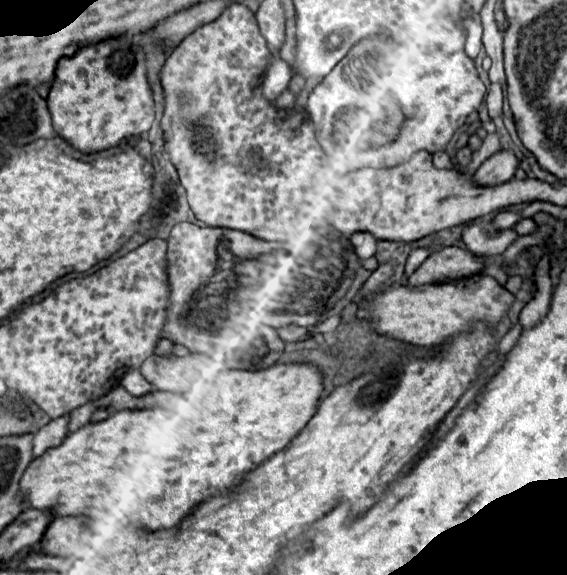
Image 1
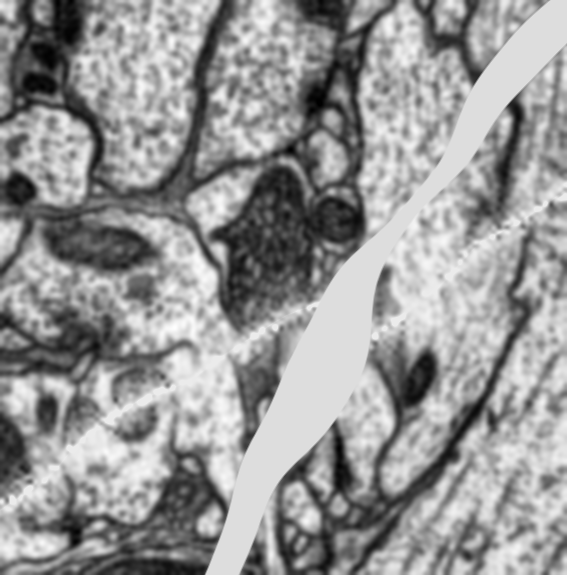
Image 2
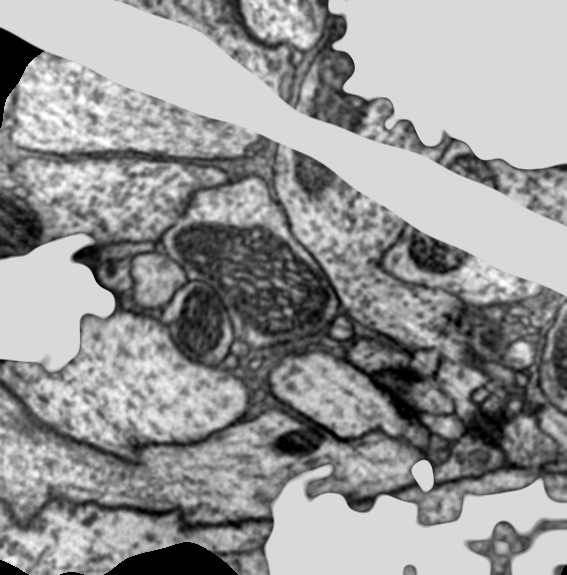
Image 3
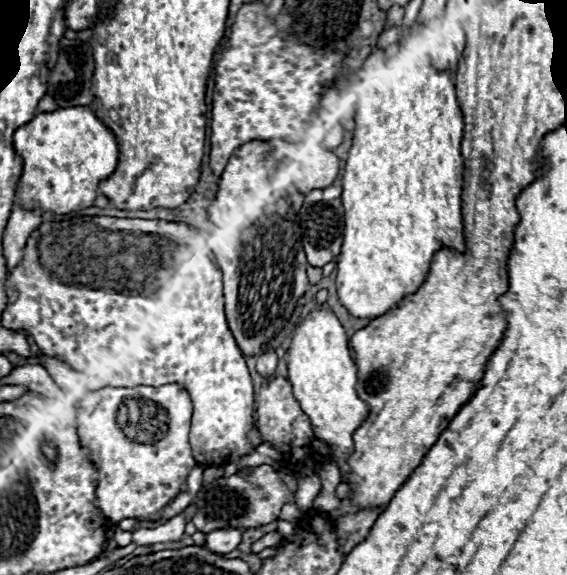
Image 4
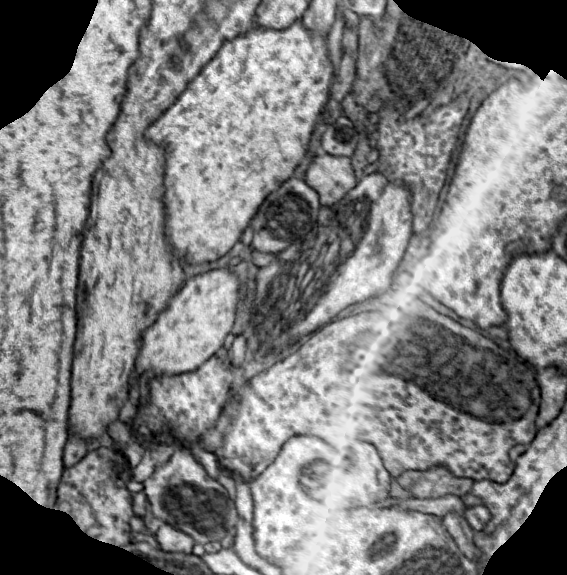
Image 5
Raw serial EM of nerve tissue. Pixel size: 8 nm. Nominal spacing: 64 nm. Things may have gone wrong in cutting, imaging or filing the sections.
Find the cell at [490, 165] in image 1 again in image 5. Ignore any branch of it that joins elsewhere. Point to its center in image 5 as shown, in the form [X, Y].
[173, 540]

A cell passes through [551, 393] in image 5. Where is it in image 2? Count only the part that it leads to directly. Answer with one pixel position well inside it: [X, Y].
[3, 245]

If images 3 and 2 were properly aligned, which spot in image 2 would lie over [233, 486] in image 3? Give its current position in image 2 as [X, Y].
[469, 342]

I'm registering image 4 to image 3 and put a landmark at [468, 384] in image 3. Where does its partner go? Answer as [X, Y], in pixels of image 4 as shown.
[280, 500]

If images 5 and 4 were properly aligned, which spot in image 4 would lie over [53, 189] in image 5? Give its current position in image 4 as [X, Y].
[532, 367]

